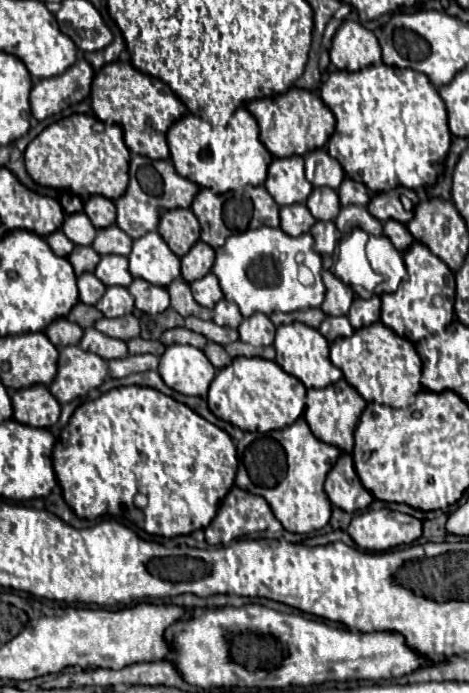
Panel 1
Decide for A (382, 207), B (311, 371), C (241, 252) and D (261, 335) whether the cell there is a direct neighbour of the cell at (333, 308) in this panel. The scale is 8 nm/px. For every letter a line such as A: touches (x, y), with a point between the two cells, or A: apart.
A: apart
B: apart
C: touches (324, 296)
D: apart

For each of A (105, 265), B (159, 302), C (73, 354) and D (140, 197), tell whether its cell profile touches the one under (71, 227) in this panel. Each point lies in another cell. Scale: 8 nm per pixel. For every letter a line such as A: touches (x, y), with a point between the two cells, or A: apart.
A: apart
B: apart
C: apart
D: apart

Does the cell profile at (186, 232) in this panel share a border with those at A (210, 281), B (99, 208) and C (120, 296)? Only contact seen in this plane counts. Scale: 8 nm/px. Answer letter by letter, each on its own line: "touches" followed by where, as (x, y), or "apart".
A: apart
B: apart
C: apart

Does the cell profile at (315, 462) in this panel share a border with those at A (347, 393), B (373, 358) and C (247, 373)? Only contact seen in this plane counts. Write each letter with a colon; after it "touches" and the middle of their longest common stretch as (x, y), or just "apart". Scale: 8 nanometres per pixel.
A: touches (318, 438)
B: apart
C: touches (272, 430)

